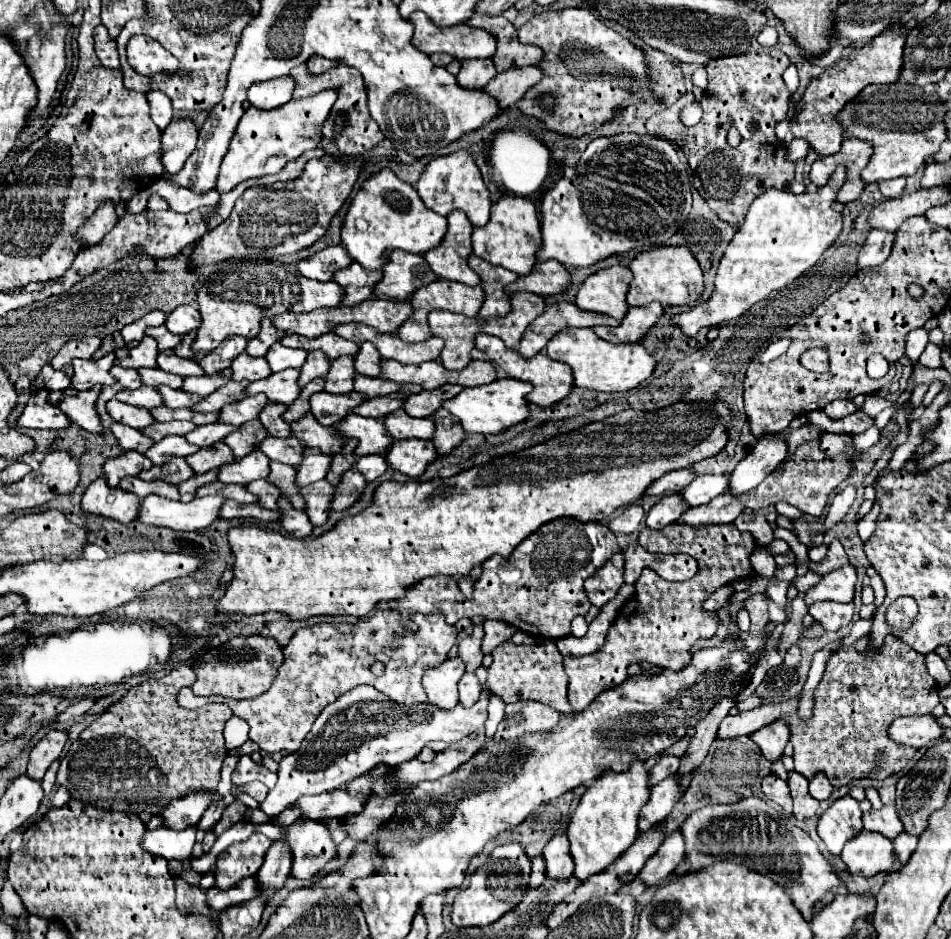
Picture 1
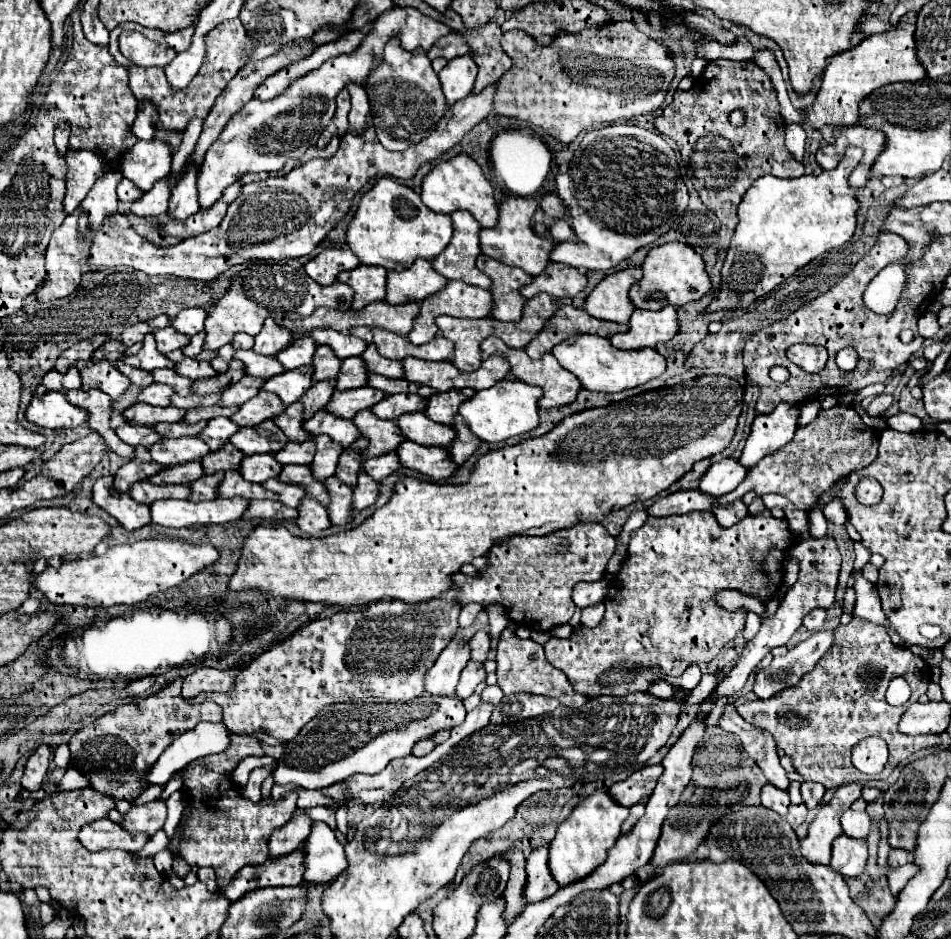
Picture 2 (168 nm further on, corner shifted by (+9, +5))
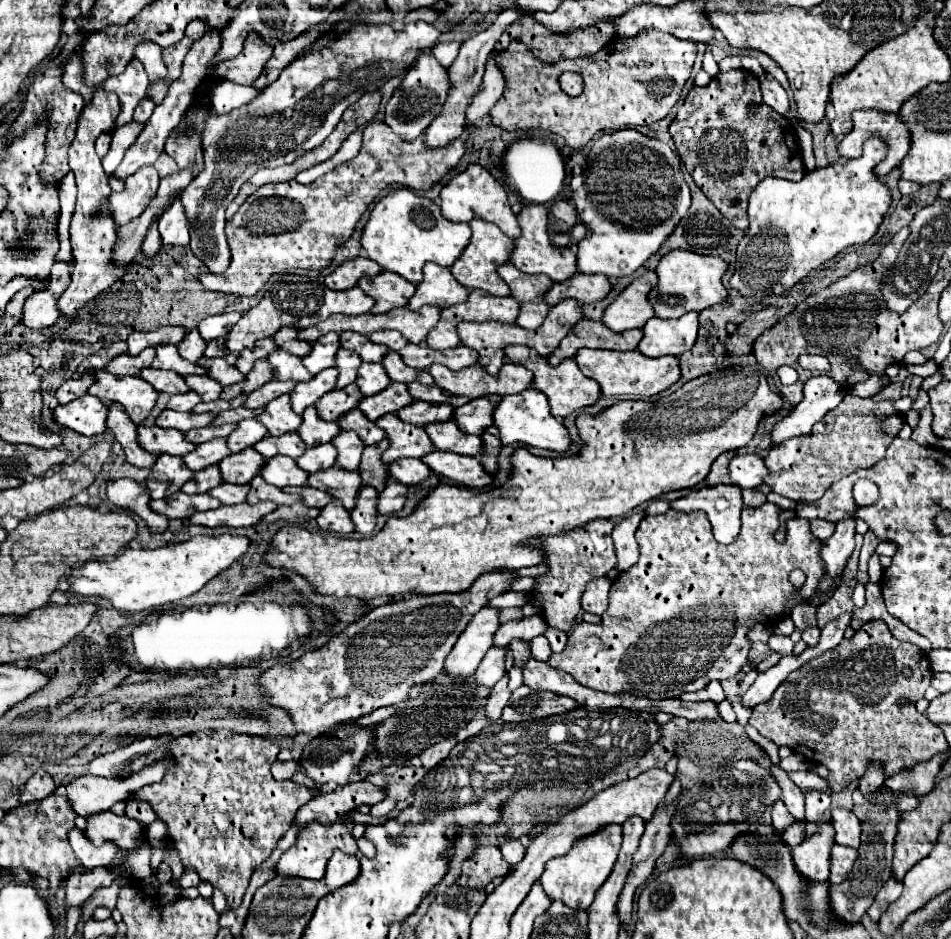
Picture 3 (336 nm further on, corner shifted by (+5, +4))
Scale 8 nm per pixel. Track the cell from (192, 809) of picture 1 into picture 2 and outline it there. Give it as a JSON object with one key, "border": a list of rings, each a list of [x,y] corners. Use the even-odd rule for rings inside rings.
{"border":[[[154,800],[148,804],[140,804],[140,806],[134,804],[120,824],[126,830],[132,830],[134,834],[148,832],[152,836],[158,830],[162,830],[164,822],[166,822],[166,800]]]}

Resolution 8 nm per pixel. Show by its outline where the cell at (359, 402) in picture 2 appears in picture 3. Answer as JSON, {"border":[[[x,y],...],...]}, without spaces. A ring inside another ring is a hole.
{"border":[[[392,383],[388,385],[380,395],[374,395],[374,397],[364,397],[364,403],[360,403],[360,409],[362,413],[376,421],[380,419],[382,415],[388,415],[388,413],[396,413],[400,411],[402,407],[410,405],[414,399],[412,395],[408,393],[408,385],[406,383]]]}

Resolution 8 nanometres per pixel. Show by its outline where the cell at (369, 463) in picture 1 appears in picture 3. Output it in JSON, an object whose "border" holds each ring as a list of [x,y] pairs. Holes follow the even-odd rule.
{"border":[[[398,459],[390,465],[390,477],[404,485],[418,485],[430,475],[432,469],[422,459]]]}

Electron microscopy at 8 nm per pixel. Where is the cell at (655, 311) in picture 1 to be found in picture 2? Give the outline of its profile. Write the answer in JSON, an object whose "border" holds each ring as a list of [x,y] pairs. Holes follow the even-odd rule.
{"border":[[[664,306],[660,310],[640,310],[636,308],[628,322],[628,332],[608,336],[610,344],[620,350],[636,350],[636,348],[652,348],[658,342],[670,340],[678,332],[676,308]]]}

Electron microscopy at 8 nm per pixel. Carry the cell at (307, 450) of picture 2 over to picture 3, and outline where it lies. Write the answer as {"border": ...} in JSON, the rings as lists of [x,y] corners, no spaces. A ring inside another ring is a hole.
{"border":[[[326,443],[326,445],[320,445],[320,447],[308,447],[304,451],[304,455],[300,459],[296,459],[296,463],[308,471],[308,473],[316,473],[320,469],[330,469],[336,465],[336,447]]]}

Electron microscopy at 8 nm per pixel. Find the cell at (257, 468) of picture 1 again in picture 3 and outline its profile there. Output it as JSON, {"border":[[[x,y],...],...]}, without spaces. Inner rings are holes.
{"border":[[[280,455],[280,459],[266,461],[264,471],[260,475],[276,487],[288,487],[288,485],[302,487],[308,481],[308,473],[304,469],[300,469],[294,459],[288,459],[282,455]]]}

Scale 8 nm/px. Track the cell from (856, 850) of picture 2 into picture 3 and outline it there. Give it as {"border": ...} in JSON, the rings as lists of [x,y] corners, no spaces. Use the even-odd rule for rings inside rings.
{"border":[[[834,845],[830,853],[830,883],[840,883],[846,879],[848,871],[852,869],[852,863],[856,859],[856,849]]]}

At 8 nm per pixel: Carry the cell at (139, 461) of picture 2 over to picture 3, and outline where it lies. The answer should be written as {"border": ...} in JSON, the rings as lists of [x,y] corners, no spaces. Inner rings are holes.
{"border":[[[158,455],[158,461],[146,479],[146,487],[152,495],[152,499],[164,499],[164,497],[180,491],[182,485],[186,481],[190,481],[192,477],[194,477],[194,471],[190,471],[184,465],[182,457]]]}

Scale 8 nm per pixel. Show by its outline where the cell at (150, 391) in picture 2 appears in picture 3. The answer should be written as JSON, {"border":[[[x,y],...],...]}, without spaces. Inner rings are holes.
{"border":[[[190,391],[188,395],[174,395],[174,397],[170,399],[168,407],[170,407],[170,409],[176,409],[176,411],[192,411],[200,401],[202,401],[202,399],[200,399],[194,391]]]}

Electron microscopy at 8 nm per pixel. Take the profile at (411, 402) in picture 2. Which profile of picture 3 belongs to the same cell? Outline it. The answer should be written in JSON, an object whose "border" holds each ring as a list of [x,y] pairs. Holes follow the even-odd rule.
{"border":[[[416,401],[412,407],[404,407],[404,411],[398,411],[400,419],[412,425],[426,427],[430,423],[440,423],[440,421],[450,421],[454,415],[452,405],[438,405],[438,403],[424,403]]]}

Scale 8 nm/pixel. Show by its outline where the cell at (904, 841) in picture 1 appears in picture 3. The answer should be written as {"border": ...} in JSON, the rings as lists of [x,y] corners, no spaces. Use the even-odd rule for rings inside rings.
{"border":[[[890,877],[890,881],[886,881],[884,887],[878,891],[878,895],[876,895],[872,907],[866,911],[866,915],[868,915],[874,923],[878,923],[880,915],[888,909],[890,903],[894,903],[894,901],[900,897],[900,893],[902,893],[902,883]]]}

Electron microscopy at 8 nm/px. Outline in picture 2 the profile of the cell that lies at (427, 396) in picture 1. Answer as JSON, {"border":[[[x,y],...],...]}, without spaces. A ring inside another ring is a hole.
{"border":[[[448,390],[448,392],[436,392],[434,396],[426,398],[424,414],[440,424],[448,424],[448,418],[458,412],[460,402],[464,402],[464,392],[460,390]]]}

